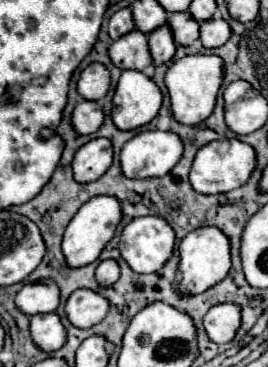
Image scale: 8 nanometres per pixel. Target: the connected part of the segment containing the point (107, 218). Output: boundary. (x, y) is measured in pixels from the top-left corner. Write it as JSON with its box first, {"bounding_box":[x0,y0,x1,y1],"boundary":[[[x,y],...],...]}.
{"bounding_box":[62,197,122,269],"boundary":[[[94,197],[92,201],[84,203],[80,207],[80,211],[74,215],[74,219],[68,223],[66,233],[64,233],[64,241],[62,241],[62,253],[66,259],[66,265],[72,269],[84,267],[92,261],[96,261],[102,253],[102,249],[106,247],[106,243],[112,239],[118,223],[122,219],[122,209],[116,197]]]}

